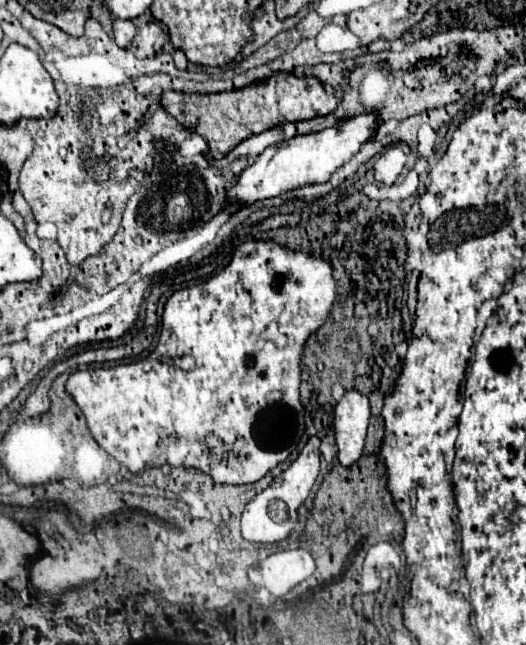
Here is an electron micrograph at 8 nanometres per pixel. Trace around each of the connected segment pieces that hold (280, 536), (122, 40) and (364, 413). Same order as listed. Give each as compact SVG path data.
M312 437L304 449L300 451L298 459L282 473L278 475L256 499L252 499L244 513L242 513L242 537L250 543L278 543L290 537L296 531L298 521L298 509L308 499L316 477L320 473L320 439Z
M114 19L114 41L120 47L128 47L130 41L136 35L136 27L132 21L124 21L124 19Z
M346 391L334 409L334 433L338 459L344 467L356 463L362 455L366 427L370 419L368 397L358 391Z

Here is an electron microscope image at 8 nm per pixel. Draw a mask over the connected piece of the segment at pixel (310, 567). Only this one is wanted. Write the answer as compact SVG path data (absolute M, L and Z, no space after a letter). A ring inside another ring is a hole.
M306 549L278 551L260 563L260 569L250 569L250 581L260 589L268 589L274 597L284 597L298 583L312 577L316 561Z

